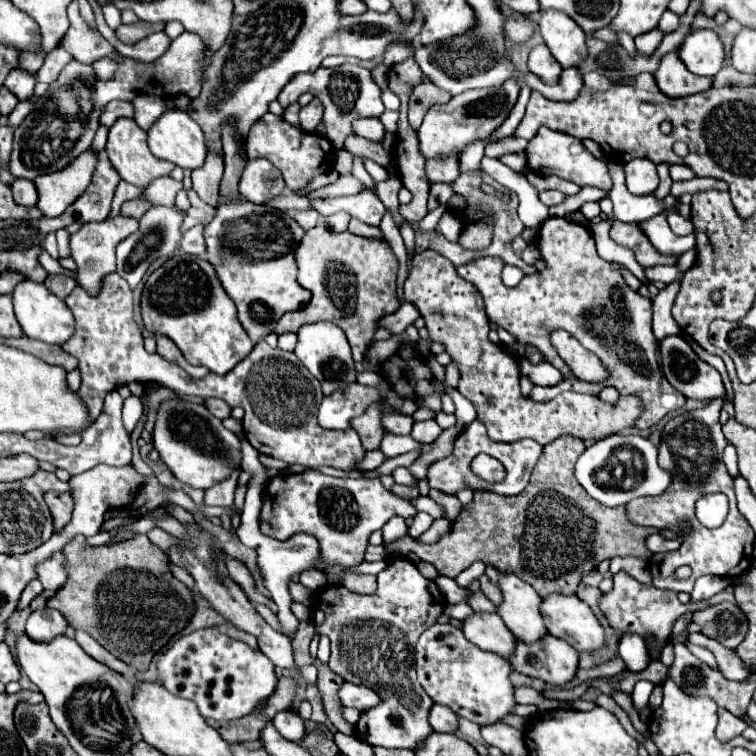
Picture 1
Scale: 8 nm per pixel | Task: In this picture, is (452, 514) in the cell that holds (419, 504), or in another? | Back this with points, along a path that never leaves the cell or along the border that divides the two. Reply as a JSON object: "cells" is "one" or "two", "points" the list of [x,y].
{"cells":"two","points":[[427,496],[430,497],[430,499],[433,499],[443,509],[443,517]]}

